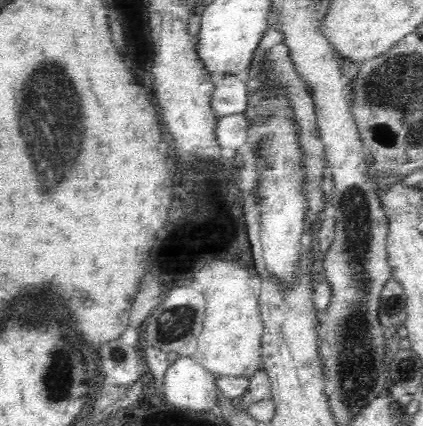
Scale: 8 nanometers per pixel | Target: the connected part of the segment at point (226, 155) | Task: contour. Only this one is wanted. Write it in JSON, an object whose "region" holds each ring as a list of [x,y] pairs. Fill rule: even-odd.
{"region":[[[233,114],[219,118],[217,139],[223,148],[223,158],[233,162],[236,150],[248,141],[250,121],[246,114]]]}

